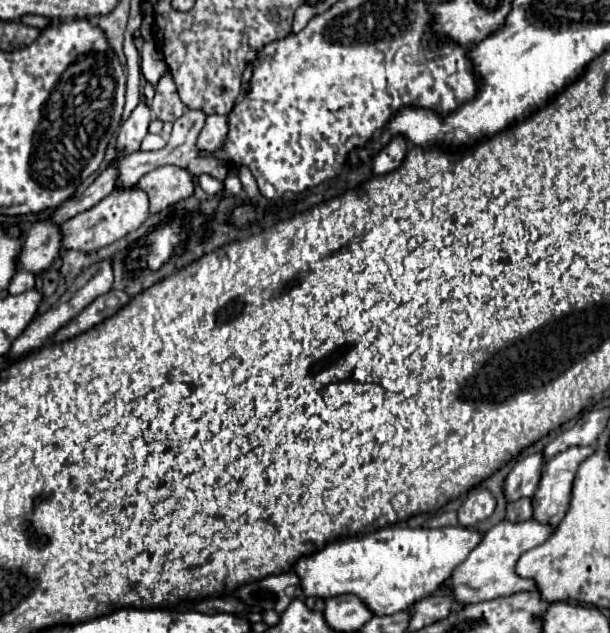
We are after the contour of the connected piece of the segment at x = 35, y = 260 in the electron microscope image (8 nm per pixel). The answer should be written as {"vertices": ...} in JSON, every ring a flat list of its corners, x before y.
{"vertices":[[36,222,30,228,30,232,26,234,26,240,24,240,18,260,16,260,16,266,26,272,40,274,58,256,58,250,60,250,58,226,54,226,50,222]]}

